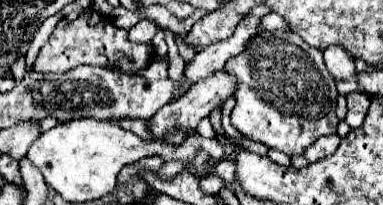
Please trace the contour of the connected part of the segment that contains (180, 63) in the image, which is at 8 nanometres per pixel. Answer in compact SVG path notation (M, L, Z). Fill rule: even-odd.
M164 28L165 40L168 46L167 55L170 58L170 64L168 67L168 76L175 83L182 83L182 75L186 63L179 55L177 45L175 45L174 33Z

